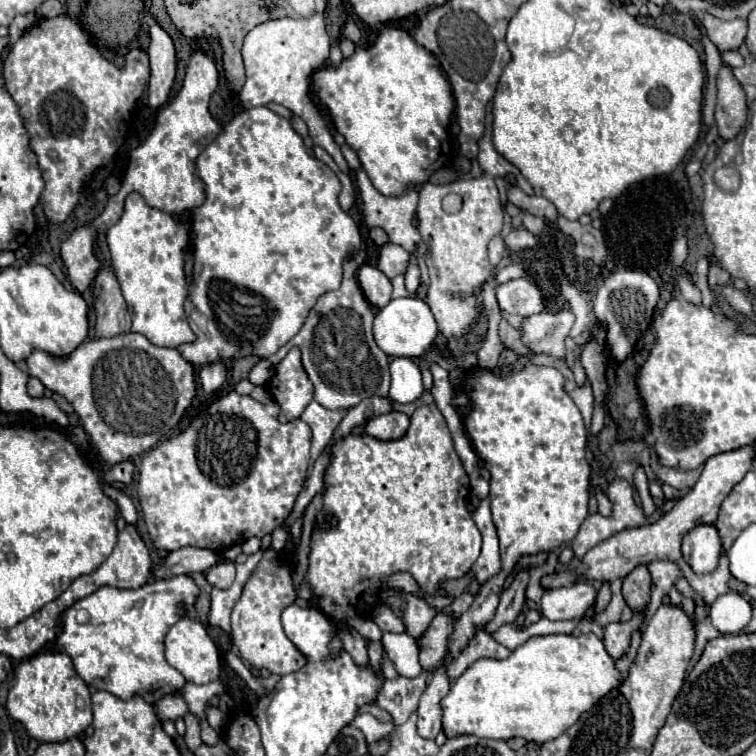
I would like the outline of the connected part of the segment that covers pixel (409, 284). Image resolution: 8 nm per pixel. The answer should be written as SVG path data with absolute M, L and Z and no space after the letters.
M413 255L413 261L409 263L407 271L405 271L405 287L409 293L415 293L417 287L419 287L419 267L417 267L417 261L415 261L417 255Z

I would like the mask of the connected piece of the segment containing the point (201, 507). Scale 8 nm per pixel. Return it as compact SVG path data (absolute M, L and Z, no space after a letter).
M235 391L217 399L199 415L187 431L159 443L143 455L143 477L139 477L139 501L157 549L175 551L181 547L211 547L215 551L243 543L249 537L263 537L283 525L303 489L309 463L311 429L301 419L279 423L277 403L259 403Z

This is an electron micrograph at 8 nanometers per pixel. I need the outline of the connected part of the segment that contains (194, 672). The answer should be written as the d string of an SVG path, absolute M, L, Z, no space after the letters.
M183 617L169 629L165 639L165 657L189 683L203 685L219 679L219 651L205 627L195 619Z

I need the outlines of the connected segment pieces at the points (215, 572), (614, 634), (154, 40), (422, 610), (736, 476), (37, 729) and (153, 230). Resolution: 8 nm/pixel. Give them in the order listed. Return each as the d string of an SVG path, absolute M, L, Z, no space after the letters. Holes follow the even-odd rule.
M221 561L221 563L213 565L205 573L205 577L215 589L227 589L227 587L231 587L231 583L235 579L235 563L233 561Z
M638 613L627 623L611 623L605 627L603 643L613 659L619 659L627 651L632 633L639 629L639 625L643 623L644 619L645 614Z
M153 25L149 29L149 35L151 35L151 43L149 43L147 55L149 55L151 77L149 77L147 105L151 109L159 109L171 93L177 59L175 59L175 47L171 37L159 25Z
M403 593L403 597L407 599L407 609L403 613L403 621L407 625L407 633L411 637L421 637L425 633L425 629L429 627L431 619L435 617L435 609L429 607L423 599L417 599L409 593Z
M745 445L745 447L733 449L733 451L713 455L711 459L707 459L707 463L703 467L703 473L701 473L699 481L693 485L693 489L685 497L681 497L669 513L665 513L663 517L659 517L657 521L653 521L645 527L635 527L635 529L625 529L625 531L615 533L607 541L593 547L583 557L583 561L581 561L581 565L577 567L575 573L565 571L565 573L547 575L541 581L543 587L555 589L555 587L571 585L577 575L585 575L587 579L613 581L613 579L627 577L637 565L645 565L645 563L651 563L651 561L657 561L657 559L677 563L681 559L681 539L683 539L683 535L699 523L715 523L717 521L717 511L719 511L721 501L731 493L733 485L737 485L745 477L745 473L751 469L753 457L755 457L755 447L753 445Z
M37 653L31 659L25 659L15 669L15 685L9 689L7 696L7 711L13 719L21 721L31 737L43 743L55 743L55 741L67 741L73 735L81 735L93 721L91 713L91 693L87 683L75 673L73 661L67 653Z
M127 197L123 217L109 229L109 251L115 275L133 315L131 331L145 335L159 347L191 343L195 335L185 317L179 319L185 315L183 301L187 297L184 271L184 250L189 243L187 229L161 209L145 205L141 211L135 211L135 203L131 203ZM135 213L139 213L139 217Z

